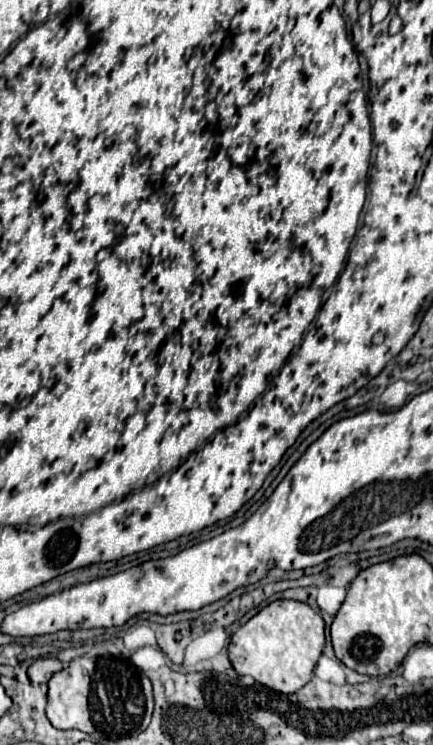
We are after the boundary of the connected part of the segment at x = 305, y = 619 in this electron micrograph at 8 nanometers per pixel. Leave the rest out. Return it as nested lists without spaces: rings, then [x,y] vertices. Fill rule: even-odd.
[[[281,599],[263,607],[255,617],[251,617],[231,635],[229,659],[239,675],[251,675],[255,681],[279,693],[297,693],[305,683],[311,681],[323,647],[323,617],[307,603]]]

